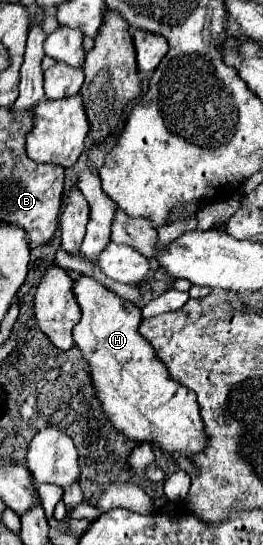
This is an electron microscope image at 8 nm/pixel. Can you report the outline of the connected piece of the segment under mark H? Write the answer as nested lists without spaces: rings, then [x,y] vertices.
[[[82,277],[80,281],[74,283],[74,295],[82,309],[82,319],[74,327],[74,341],[82,351],[84,359],[90,363],[92,385],[98,391],[102,407],[112,425],[118,431],[122,431],[128,439],[138,443],[156,443],[164,453],[172,457],[174,455],[192,457],[204,451],[208,445],[208,435],[204,431],[204,423],[196,403],[196,393],[188,391],[186,387],[168,377],[168,369],[156,359],[152,345],[138,333],[138,327],[142,323],[140,309],[134,303],[108,291],[90,277]]]

